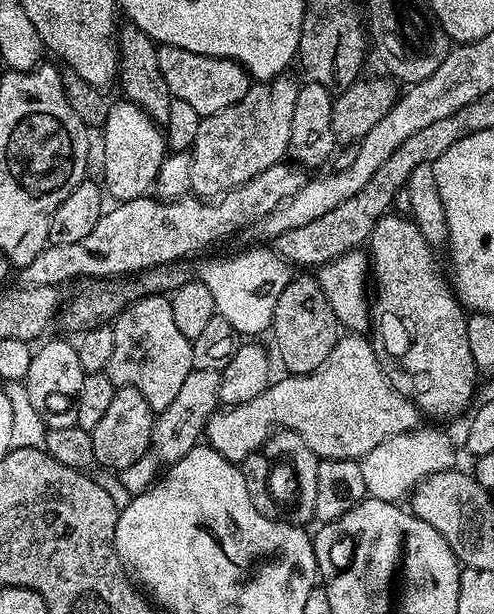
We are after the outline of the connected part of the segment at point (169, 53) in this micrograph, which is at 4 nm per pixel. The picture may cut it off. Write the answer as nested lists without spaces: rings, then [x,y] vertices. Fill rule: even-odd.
[[[158,45],[159,72],[163,72],[163,80],[173,97],[191,104],[195,112],[202,116],[223,112],[223,108],[231,108],[243,96],[247,96],[251,85],[248,70],[234,58],[216,58],[203,56],[199,52],[187,52],[187,48]]]

